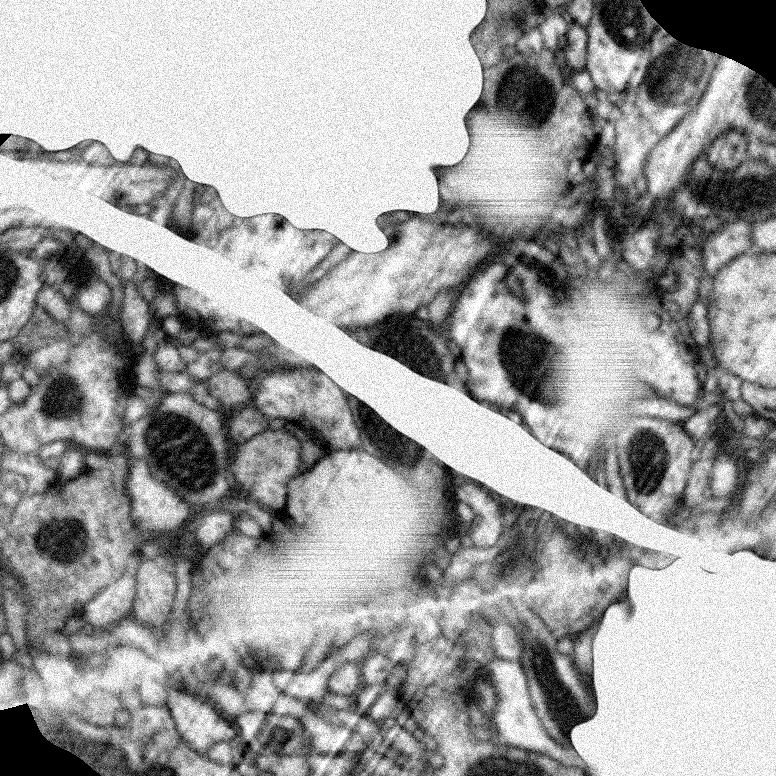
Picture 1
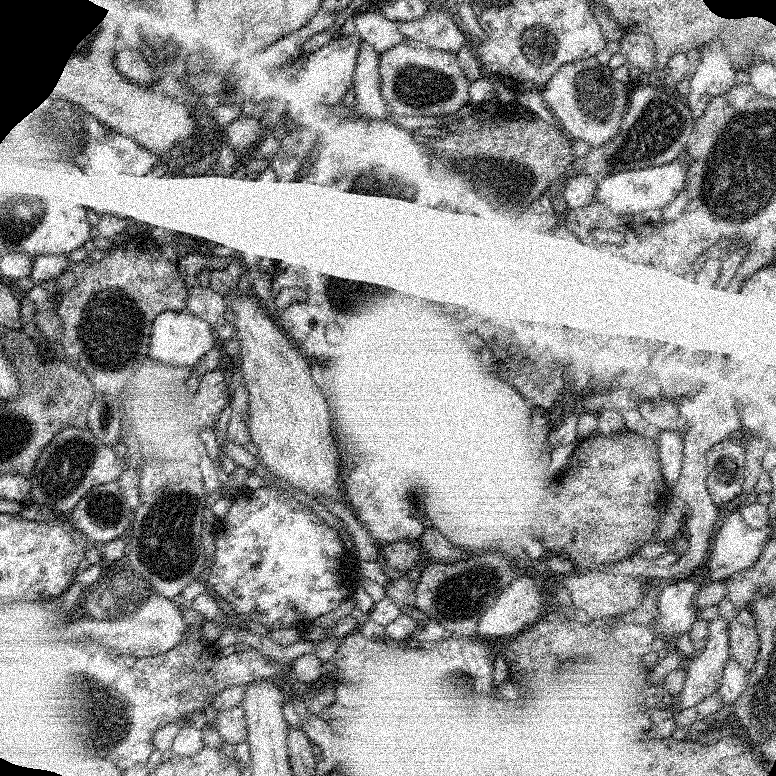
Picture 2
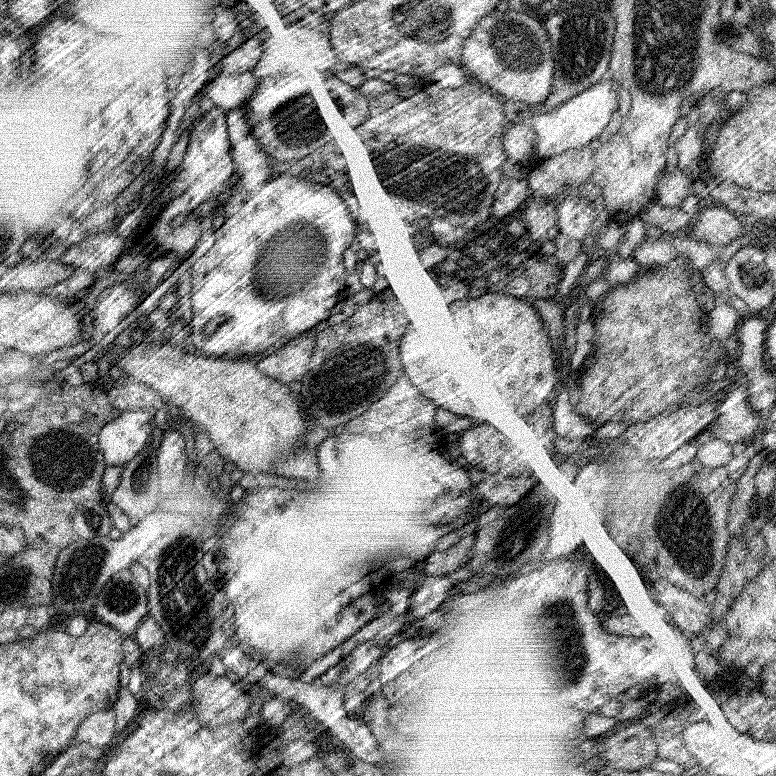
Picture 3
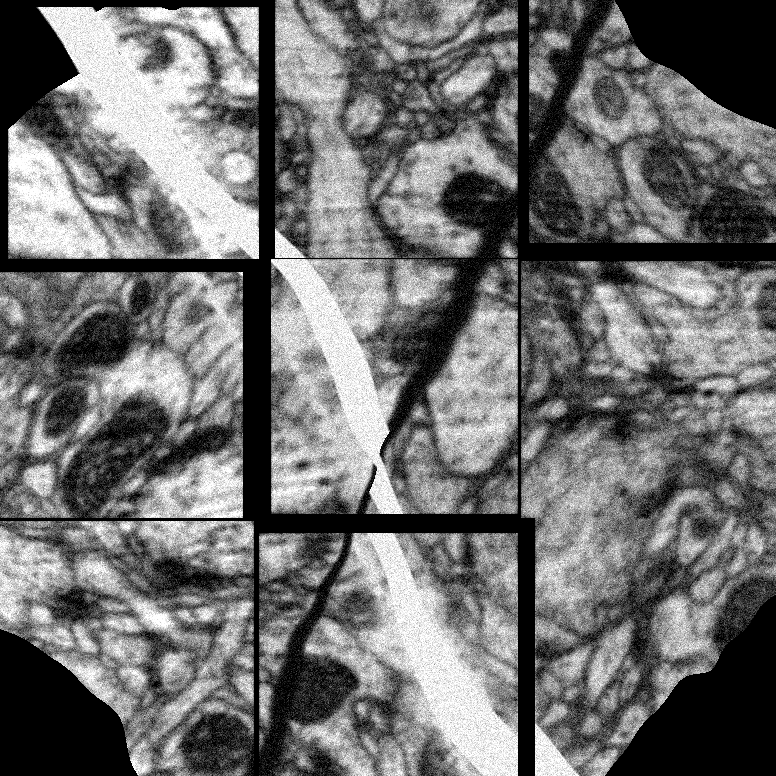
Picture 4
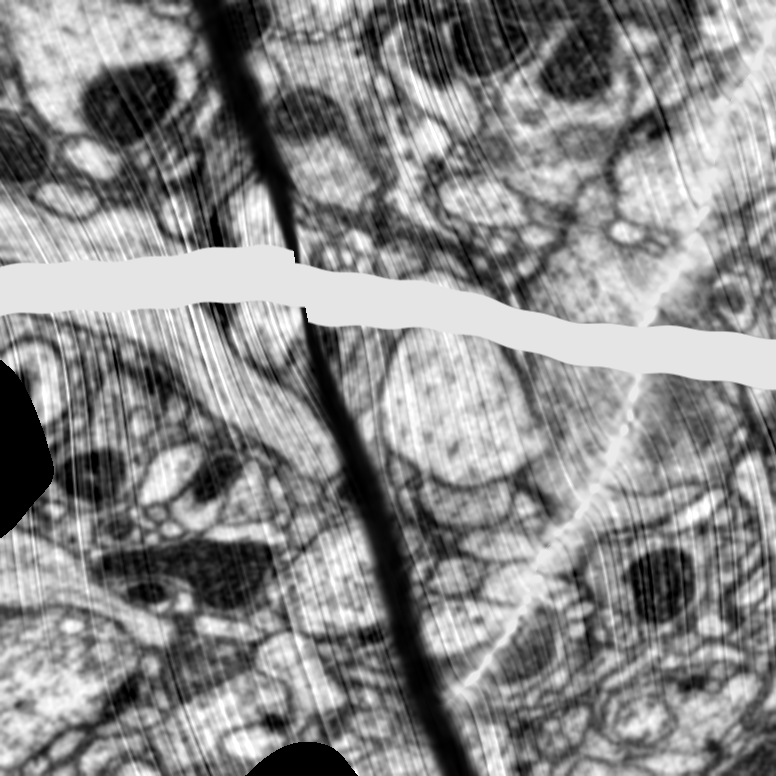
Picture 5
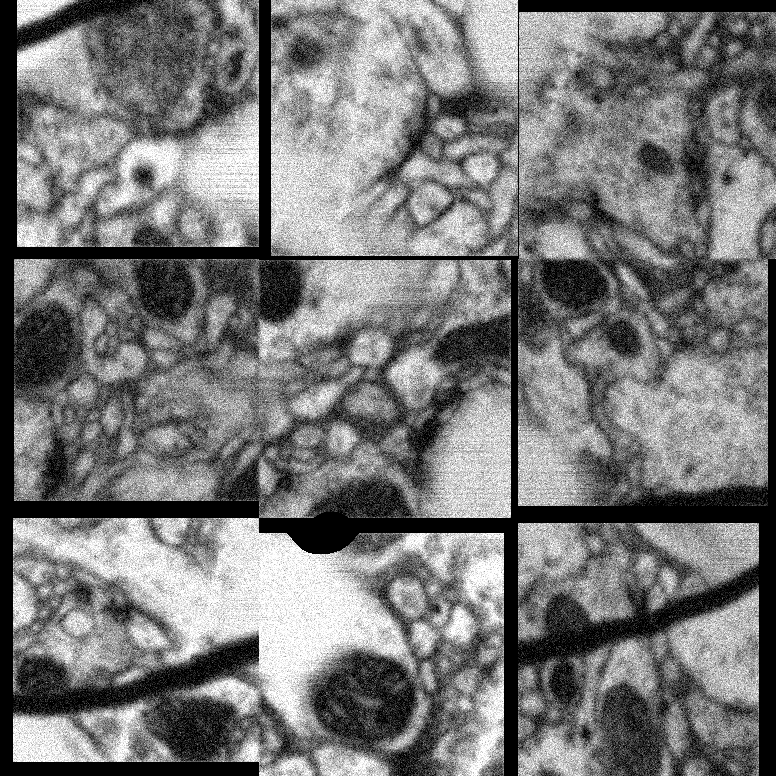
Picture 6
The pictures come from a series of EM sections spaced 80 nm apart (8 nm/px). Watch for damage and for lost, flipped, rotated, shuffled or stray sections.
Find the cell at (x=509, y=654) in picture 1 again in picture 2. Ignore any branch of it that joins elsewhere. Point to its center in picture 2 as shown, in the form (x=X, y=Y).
(x=579, y=191)

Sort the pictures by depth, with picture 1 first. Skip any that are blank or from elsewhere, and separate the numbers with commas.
1, 2, 3, 4, 5, 6

